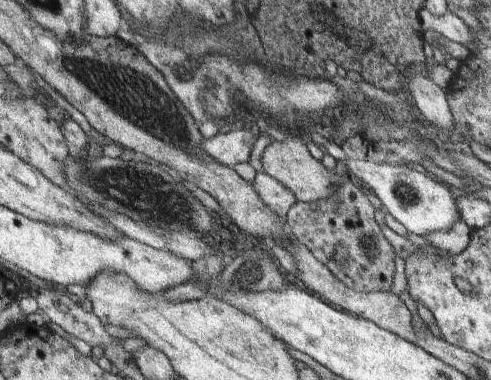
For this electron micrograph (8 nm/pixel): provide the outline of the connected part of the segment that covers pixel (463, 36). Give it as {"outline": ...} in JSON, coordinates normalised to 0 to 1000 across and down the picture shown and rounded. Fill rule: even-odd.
{"outline":[[[862,18],[853,34],[853,50],[859,63],[859,82],[876,79],[912,100],[935,116],[965,111],[965,95],[955,74],[929,37],[910,29],[900,42],[880,42],[872,26]]]}

